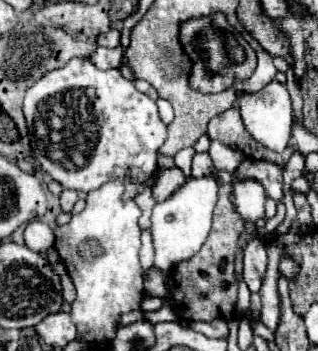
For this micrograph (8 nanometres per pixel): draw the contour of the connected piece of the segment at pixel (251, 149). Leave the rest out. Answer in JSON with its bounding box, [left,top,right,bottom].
[208,109,294,165]

